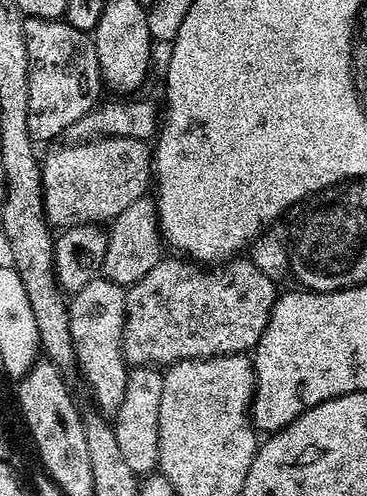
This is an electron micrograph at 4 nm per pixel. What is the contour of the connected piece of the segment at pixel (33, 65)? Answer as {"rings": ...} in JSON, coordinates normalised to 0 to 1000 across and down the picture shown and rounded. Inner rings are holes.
{"rings":[[[90,32],[65,38],[63,67],[79,117],[79,270],[87,284],[125,274],[139,286],[155,274],[169,276],[183,258],[262,216],[275,175],[264,101],[240,67],[210,60],[172,36],[114,40]]]}

